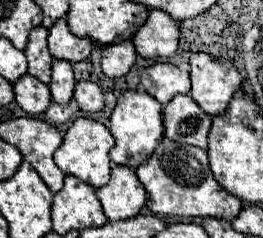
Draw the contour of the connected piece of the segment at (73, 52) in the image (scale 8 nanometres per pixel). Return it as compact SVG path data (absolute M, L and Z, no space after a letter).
M60 17L50 29L48 29L48 49L54 59L62 61L84 61L90 57L92 51L92 41L90 39L80 39L74 37L66 25L66 19Z

